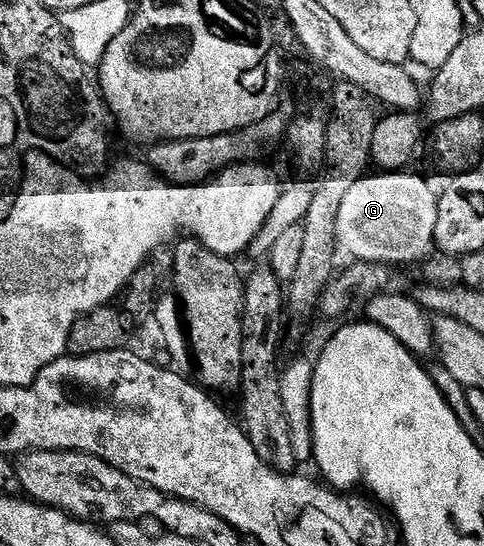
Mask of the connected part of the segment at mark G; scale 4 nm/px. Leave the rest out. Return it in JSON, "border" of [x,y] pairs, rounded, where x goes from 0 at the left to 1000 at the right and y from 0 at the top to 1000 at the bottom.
{"border":[[[845,315],[767,317],[719,348],[696,390],[696,434],[698,451],[707,458],[711,452],[727,476],[802,485],[864,484],[899,452],[905,348],[878,326]]]}

